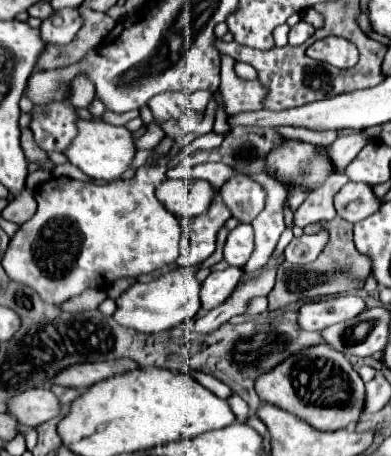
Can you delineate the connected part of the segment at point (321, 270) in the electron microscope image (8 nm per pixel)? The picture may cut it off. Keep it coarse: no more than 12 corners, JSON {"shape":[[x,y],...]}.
{"shape":[[315,224],[329,242],[315,262],[277,272],[269,310],[361,290],[371,264],[353,224]]}

